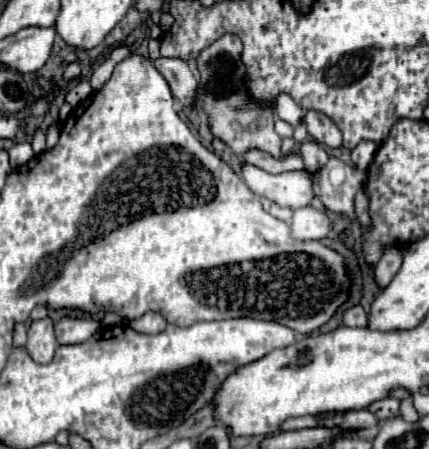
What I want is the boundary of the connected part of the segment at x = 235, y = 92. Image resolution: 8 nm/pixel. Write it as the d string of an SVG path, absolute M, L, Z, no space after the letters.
M224 34L212 46L204 48L196 56L196 68L200 74L198 88L196 88L196 102L208 116L210 132L228 144L236 154L244 154L248 150L264 150L272 156L280 154L282 138L274 132L274 104L272 102L258 102L254 100L248 90L248 74L246 66L240 60L242 42L234 34Z

